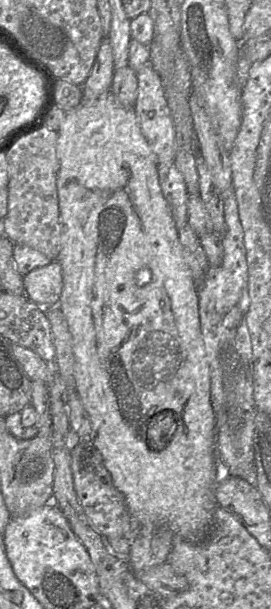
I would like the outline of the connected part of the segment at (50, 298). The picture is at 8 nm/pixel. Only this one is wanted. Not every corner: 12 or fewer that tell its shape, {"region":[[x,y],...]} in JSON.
{"region":[[57,261],[23,276],[25,295],[41,308],[58,307]]}

